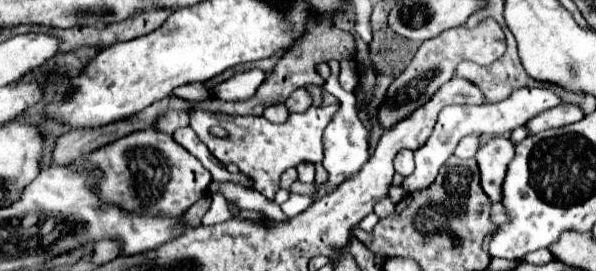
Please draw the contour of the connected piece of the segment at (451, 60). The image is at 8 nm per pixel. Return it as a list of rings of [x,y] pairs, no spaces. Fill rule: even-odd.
[[[486,19],[482,21],[478,27],[468,29],[468,27],[456,27],[450,31],[444,31],[442,35],[428,39],[420,45],[418,53],[414,55],[412,63],[404,69],[404,73],[394,79],[394,83],[388,89],[388,99],[382,105],[378,119],[380,125],[384,129],[390,129],[394,123],[398,123],[398,119],[404,119],[406,115],[410,115],[410,111],[414,111],[414,107],[420,107],[422,103],[426,103],[430,99],[430,95],[434,95],[434,91],[438,91],[438,87],[446,81],[452,79],[456,65],[464,59],[480,63],[480,65],[490,65],[496,59],[500,59],[506,51],[506,41],[504,41],[504,33],[500,29],[500,25],[494,19]]]

